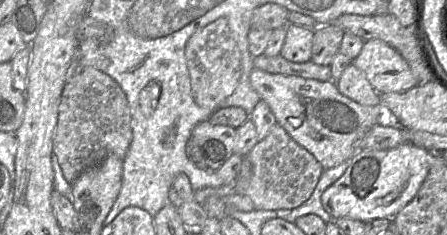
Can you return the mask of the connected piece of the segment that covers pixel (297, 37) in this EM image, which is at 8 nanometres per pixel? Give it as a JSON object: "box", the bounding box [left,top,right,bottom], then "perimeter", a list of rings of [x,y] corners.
{"box":[279,24,315,63],"perimeter":[[[293,24],[287,25],[286,37],[279,55],[295,63],[311,61],[315,30]]]}

